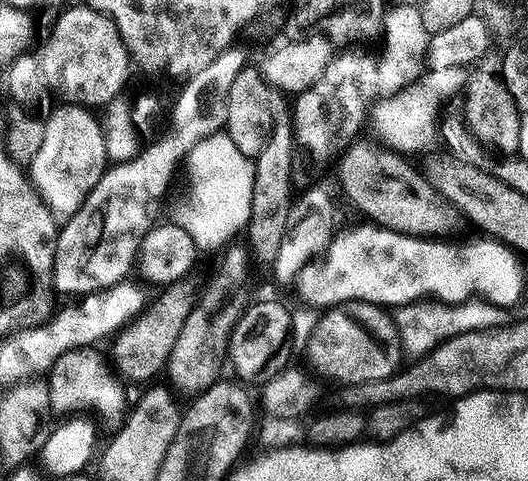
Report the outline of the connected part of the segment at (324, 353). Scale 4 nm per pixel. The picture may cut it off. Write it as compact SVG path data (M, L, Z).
M348 303L332 307L322 315L307 339L307 359L320 376L328 375L339 385L354 385L388 379L400 370L405 352L399 331L394 318L378 303Z

